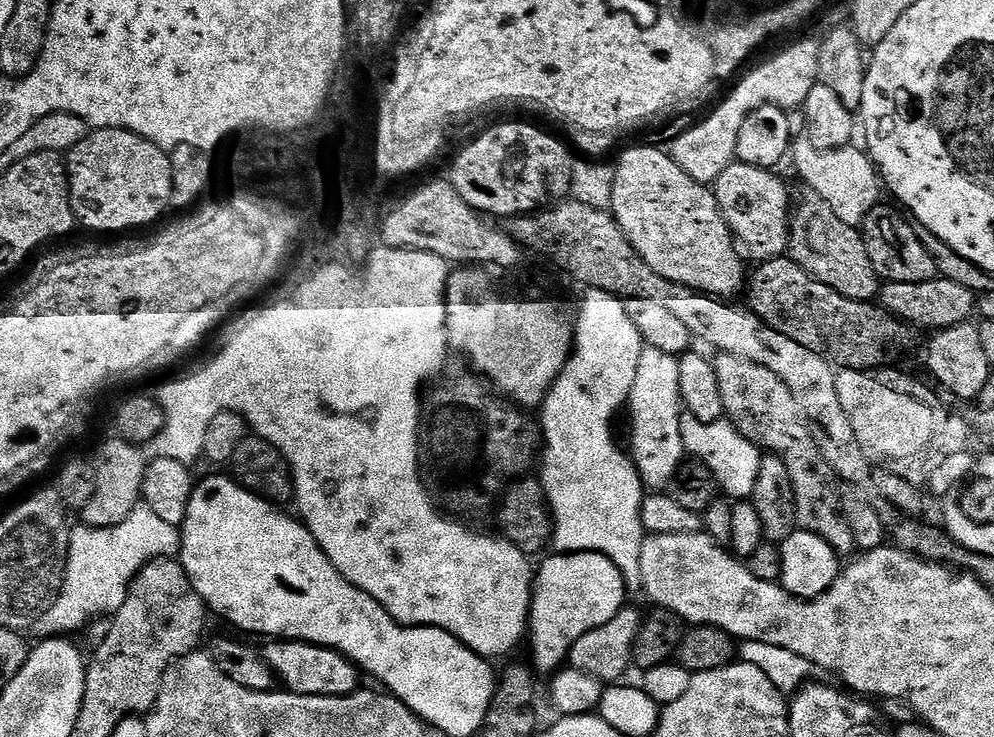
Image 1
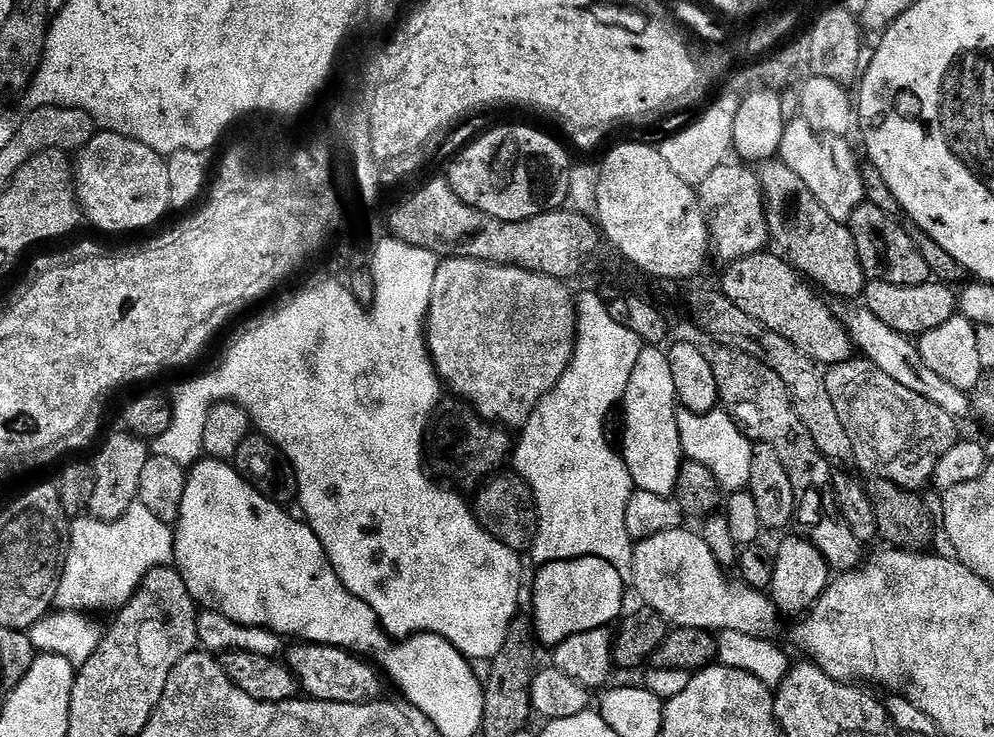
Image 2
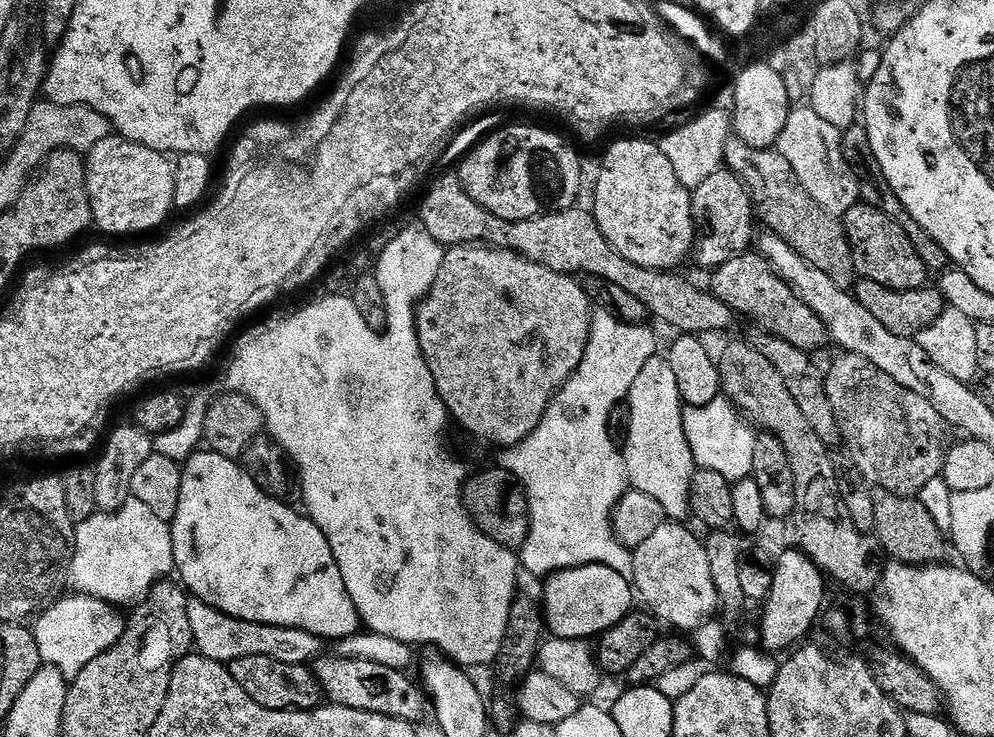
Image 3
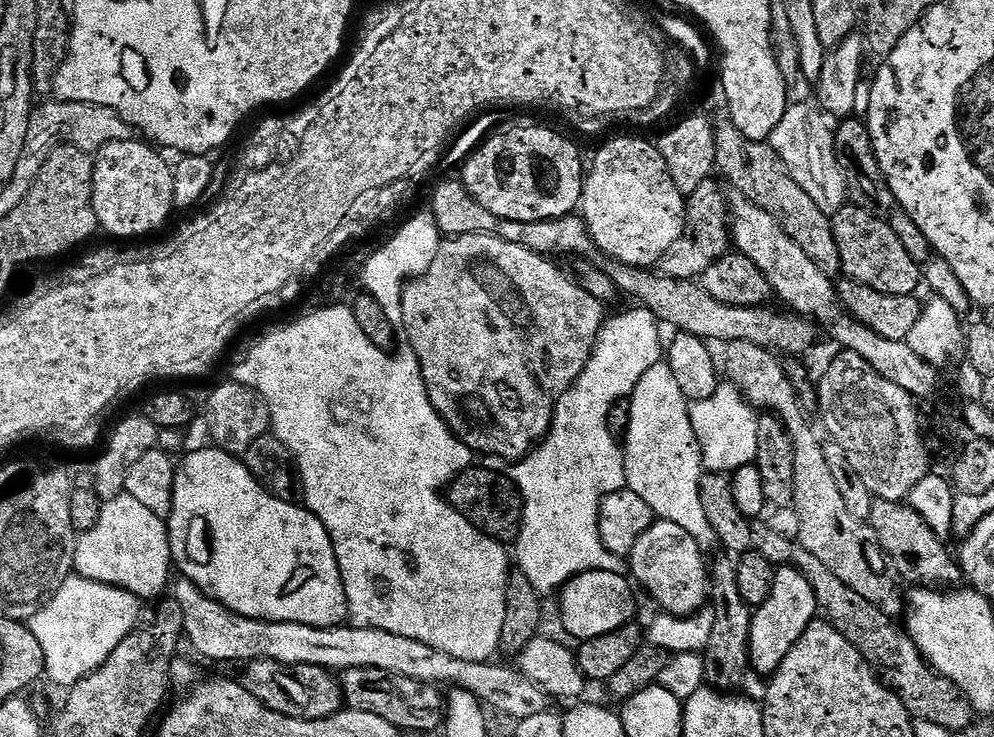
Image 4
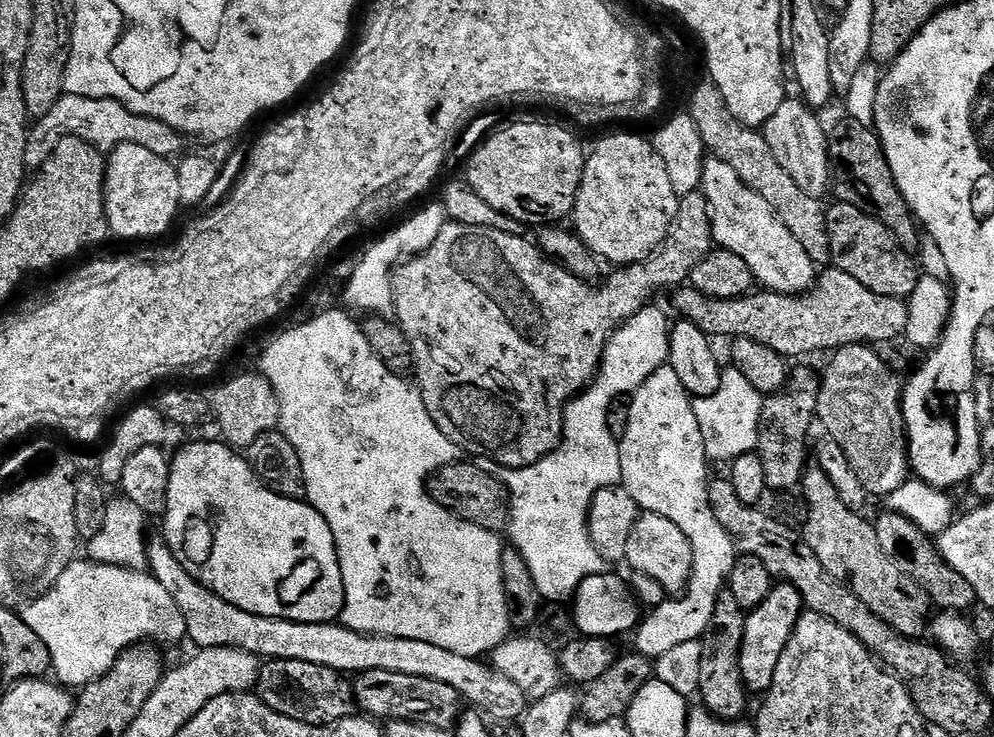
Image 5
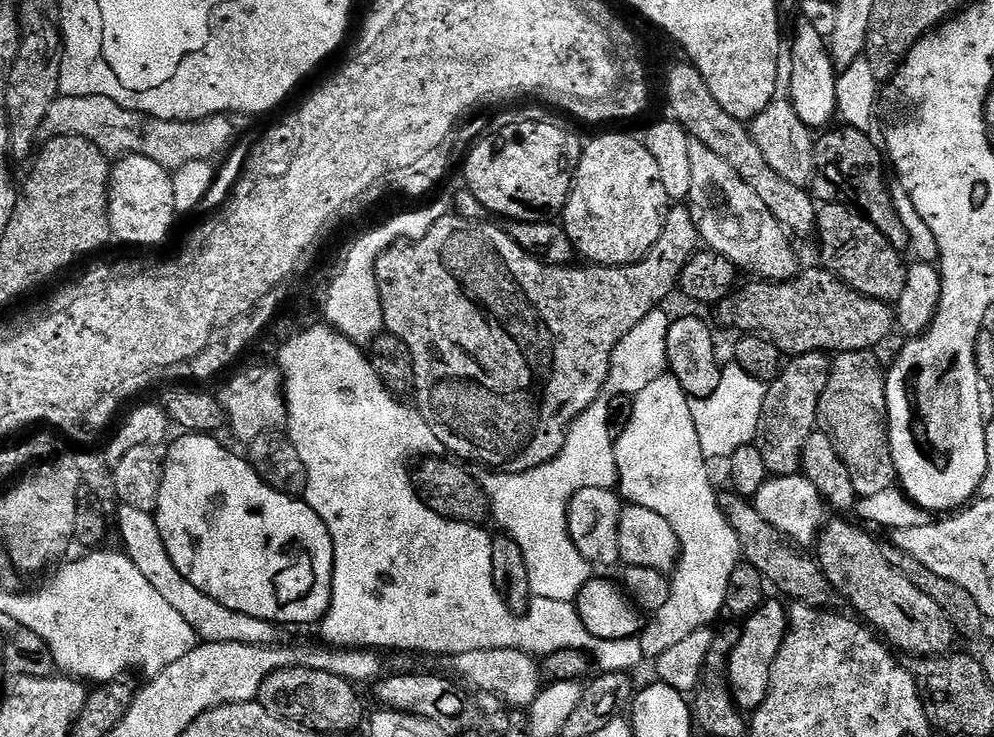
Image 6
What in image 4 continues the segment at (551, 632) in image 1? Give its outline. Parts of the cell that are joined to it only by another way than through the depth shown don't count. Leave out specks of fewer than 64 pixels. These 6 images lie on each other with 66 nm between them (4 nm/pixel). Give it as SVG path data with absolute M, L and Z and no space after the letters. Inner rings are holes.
M602 570L583 572L569 580L558 593L560 599L560 620L564 628L577 641L588 637L610 634L624 624L633 623L636 612L636 596L632 593L633 585L627 575L619 576Z

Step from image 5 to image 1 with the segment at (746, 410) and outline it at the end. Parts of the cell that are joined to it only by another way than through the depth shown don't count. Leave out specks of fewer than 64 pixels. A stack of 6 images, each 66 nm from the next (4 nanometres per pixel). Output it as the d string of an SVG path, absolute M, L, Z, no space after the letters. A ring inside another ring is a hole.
M681 411L680 429L685 453L708 467L710 474L716 479L719 491L733 501L747 501L754 490L754 482L758 482L761 449L750 443L727 419L718 422L698 422L694 414Z

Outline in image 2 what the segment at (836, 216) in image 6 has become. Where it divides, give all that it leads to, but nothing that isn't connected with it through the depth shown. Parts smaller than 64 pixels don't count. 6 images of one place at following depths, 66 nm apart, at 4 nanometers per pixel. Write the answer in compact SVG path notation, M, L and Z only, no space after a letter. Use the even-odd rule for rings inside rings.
M865 202L852 215L850 227L854 234L854 244L858 246L858 258L868 280L890 282L894 286L922 286L933 279L926 258L922 258L918 246L914 246L914 238L906 234L903 223L897 217Z

